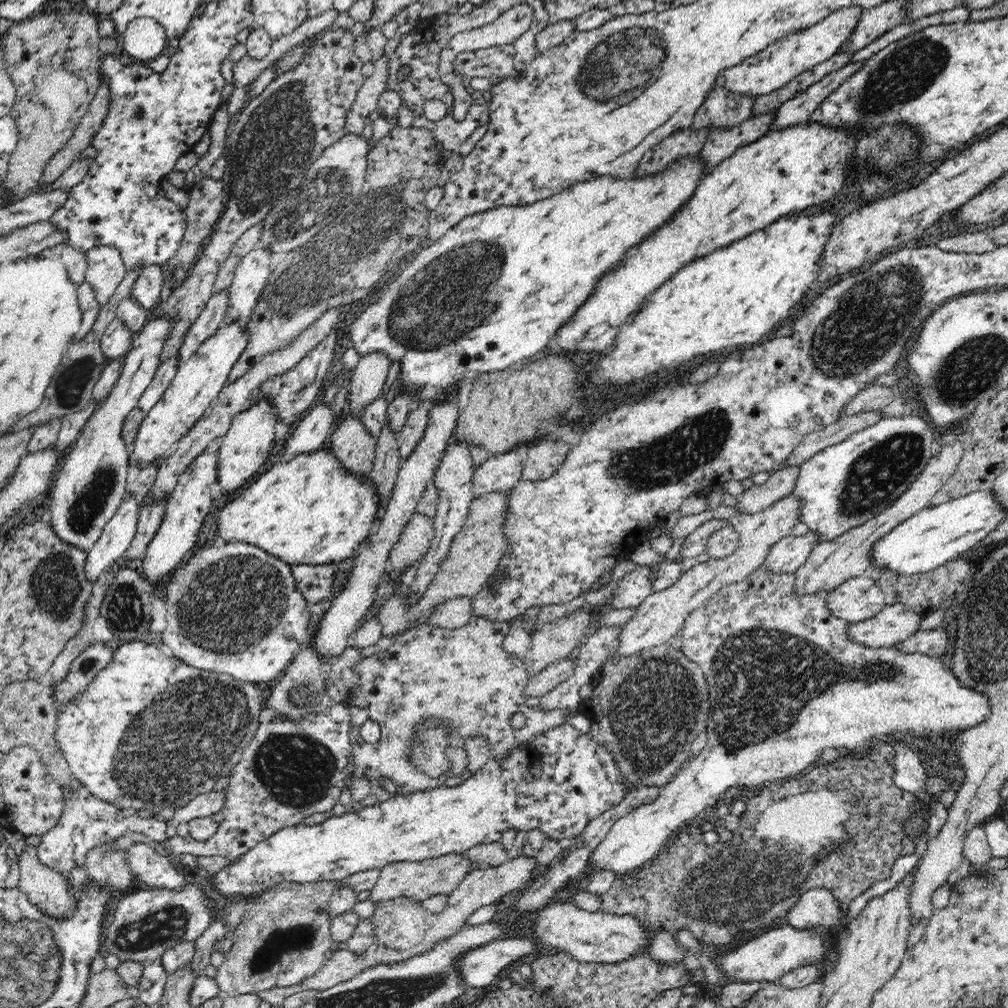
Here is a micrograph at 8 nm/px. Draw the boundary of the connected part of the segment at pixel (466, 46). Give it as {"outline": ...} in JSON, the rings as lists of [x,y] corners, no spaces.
{"outline":[[[526,3],[513,6],[492,23],[479,27],[479,29],[475,28],[470,31],[463,31],[453,36],[452,40],[446,44],[446,48],[442,50],[440,60],[442,60],[442,56],[448,56],[448,64],[452,64],[461,52],[475,52],[480,49],[511,44],[516,41],[516,38],[519,38],[524,32],[527,32],[530,29],[533,20],[534,10],[532,6]]]}

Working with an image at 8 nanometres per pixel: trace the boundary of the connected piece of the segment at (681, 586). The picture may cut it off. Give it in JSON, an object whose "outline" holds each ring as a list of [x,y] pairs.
{"outline":[[[791,494],[754,514],[736,514],[730,517],[730,526],[740,536],[740,544],[728,558],[710,559],[696,564],[684,572],[672,586],[650,593],[637,607],[635,613],[621,625],[620,644],[611,652],[611,658],[626,658],[642,650],[649,650],[670,643],[683,628],[688,614],[703,605],[710,597],[726,585],[748,578],[754,570],[762,567],[769,548],[791,535],[792,528],[800,524],[800,508],[804,503]]]}

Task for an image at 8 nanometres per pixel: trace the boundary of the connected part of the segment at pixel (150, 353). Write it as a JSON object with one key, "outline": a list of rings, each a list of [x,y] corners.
{"outline":[[[160,314],[147,320],[142,330],[134,334],[131,347],[123,356],[124,366],[118,380],[108,396],[99,402],[78,438],[65,451],[47,496],[51,500],[49,511],[52,531],[70,546],[89,551],[100,540],[105,526],[117,514],[120,504],[126,498],[129,455],[120,435],[122,424],[128,412],[137,407],[140,395],[151,384],[152,377],[160,366],[158,357],[168,333],[171,333],[172,325],[173,320]]]}

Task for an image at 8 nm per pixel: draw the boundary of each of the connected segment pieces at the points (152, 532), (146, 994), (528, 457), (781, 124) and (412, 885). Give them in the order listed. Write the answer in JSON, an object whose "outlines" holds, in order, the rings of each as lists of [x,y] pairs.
{"outlines":[[[[164,499],[160,503],[143,508],[139,514],[136,536],[132,540],[131,545],[126,549],[126,554],[123,557],[124,560],[128,558],[128,560],[138,560],[139,563],[145,555],[149,542],[152,541],[152,538],[156,536],[156,532],[160,530],[160,526],[162,526],[164,512],[166,512],[166,501]]],[[[161,959],[144,964],[143,974],[137,985],[140,991],[139,1001],[144,1005],[156,1006],[163,998],[168,976]]],[[[546,440],[530,448],[525,454],[521,479],[540,480],[550,478],[563,463],[570,448],[565,441]]],[[[864,61],[849,63],[844,68],[828,74],[824,80],[812,84],[804,93],[781,104],[776,110],[776,118],[772,120],[768,131],[806,123],[816,107],[820,106],[820,102],[824,102],[825,98],[828,98],[862,66]]],[[[462,853],[422,859],[420,862],[393,862],[379,869],[378,878],[370,889],[368,900],[378,903],[396,897],[408,897],[421,901],[435,894],[449,895],[460,884],[460,881],[478,866]]]]}

